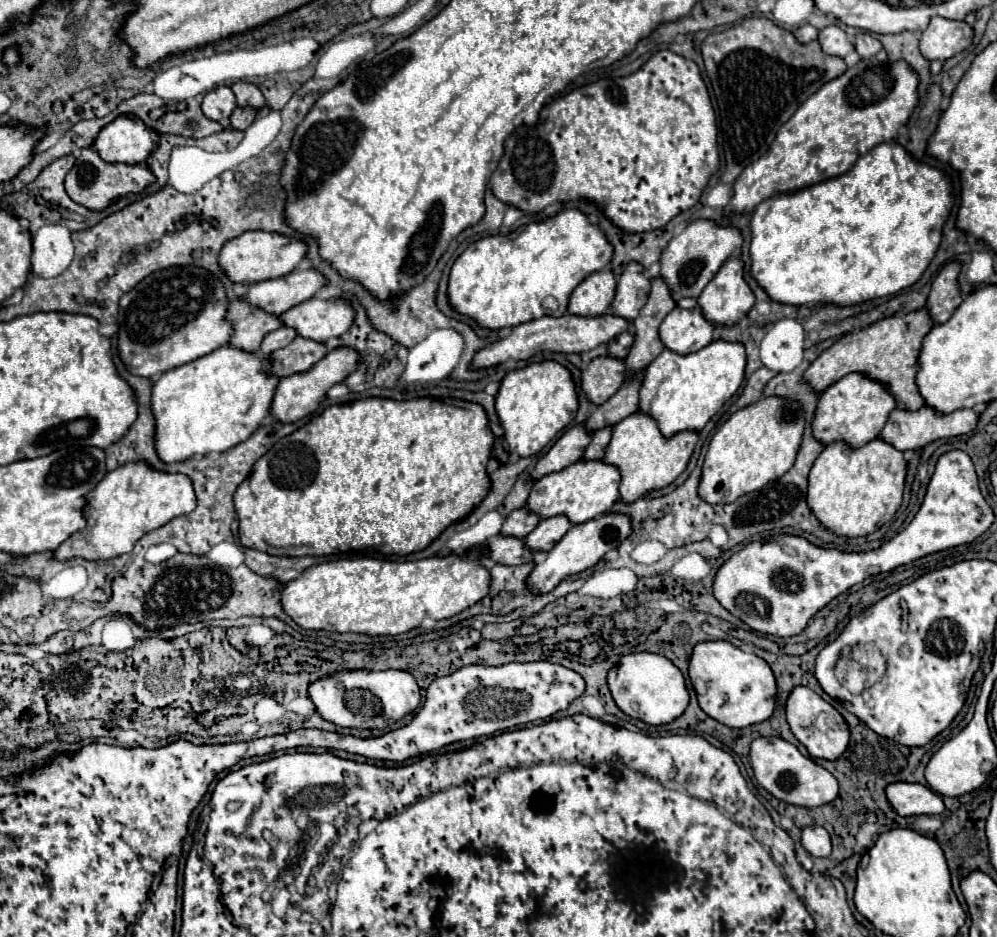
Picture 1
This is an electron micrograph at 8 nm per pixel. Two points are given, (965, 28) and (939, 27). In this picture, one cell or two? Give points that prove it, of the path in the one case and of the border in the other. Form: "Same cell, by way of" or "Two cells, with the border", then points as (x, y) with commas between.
Same cell, by way of (952, 26)

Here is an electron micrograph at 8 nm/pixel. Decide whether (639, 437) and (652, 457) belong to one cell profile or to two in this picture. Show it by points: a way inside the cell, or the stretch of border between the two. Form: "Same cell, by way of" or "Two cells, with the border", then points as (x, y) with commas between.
Same cell, by way of (646, 445)

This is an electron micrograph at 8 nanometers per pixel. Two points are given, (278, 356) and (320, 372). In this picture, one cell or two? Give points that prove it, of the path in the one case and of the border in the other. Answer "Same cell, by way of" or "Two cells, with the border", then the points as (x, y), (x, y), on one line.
Two cells, with the border (280, 378), (290, 377), (293, 373), (307, 372), (315, 363), (326, 357), (328, 352)

